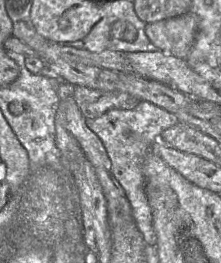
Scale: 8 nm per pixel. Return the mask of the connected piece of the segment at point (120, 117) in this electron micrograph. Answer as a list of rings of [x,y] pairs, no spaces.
[[[148,101],[132,110],[111,109],[97,118],[87,118],[86,125],[102,141],[111,161],[111,172],[128,199],[136,226],[147,245],[155,246],[156,234],[152,226],[152,213],[144,191],[143,162],[151,153],[151,146],[160,141],[161,133],[179,123],[178,118]]]

